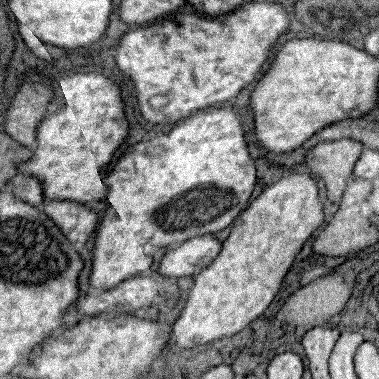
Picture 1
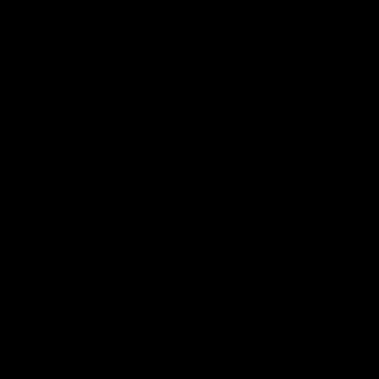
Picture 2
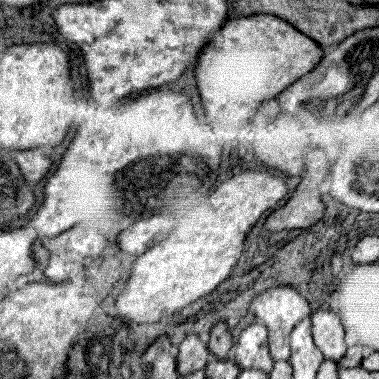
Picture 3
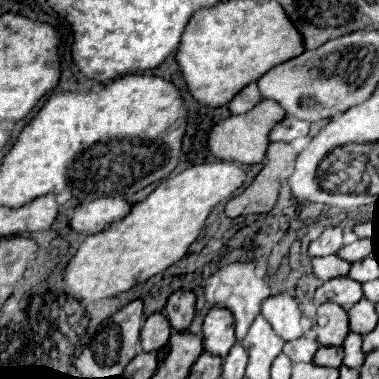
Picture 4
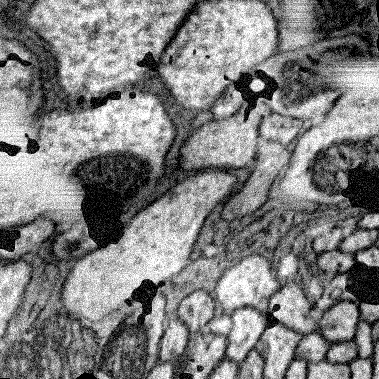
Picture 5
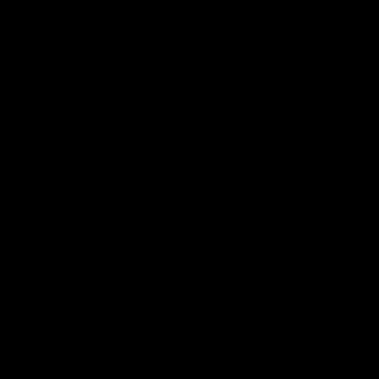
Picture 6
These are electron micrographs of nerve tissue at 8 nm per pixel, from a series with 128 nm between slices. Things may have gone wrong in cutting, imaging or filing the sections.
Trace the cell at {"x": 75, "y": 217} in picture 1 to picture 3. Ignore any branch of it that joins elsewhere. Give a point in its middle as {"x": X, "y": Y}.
{"x": 33, "y": 167}

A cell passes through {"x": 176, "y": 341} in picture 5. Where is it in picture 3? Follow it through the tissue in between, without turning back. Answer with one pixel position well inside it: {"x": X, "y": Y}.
{"x": 193, "y": 356}

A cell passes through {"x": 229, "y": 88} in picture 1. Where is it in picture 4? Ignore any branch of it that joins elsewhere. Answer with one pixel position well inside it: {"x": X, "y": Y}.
{"x": 124, "y": 22}

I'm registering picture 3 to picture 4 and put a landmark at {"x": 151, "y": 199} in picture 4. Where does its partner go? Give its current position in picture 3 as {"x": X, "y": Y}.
{"x": 169, "y": 217}

